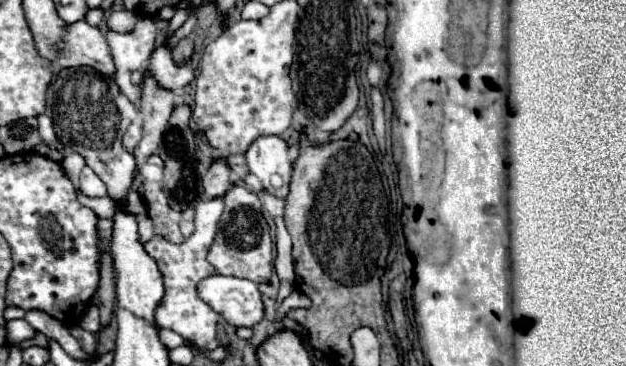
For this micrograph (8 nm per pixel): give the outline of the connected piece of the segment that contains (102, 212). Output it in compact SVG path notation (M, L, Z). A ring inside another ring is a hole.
M76 191L76 197L80 201L80 205L92 209L100 219L108 219L112 217L112 199L110 197L100 197L100 199L90 199L86 195L82 195L80 191Z

